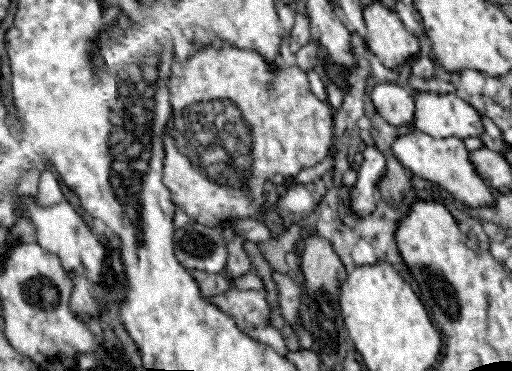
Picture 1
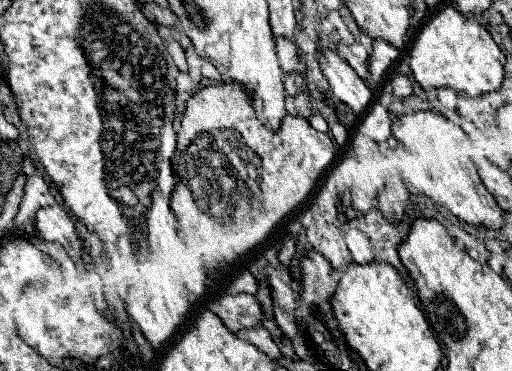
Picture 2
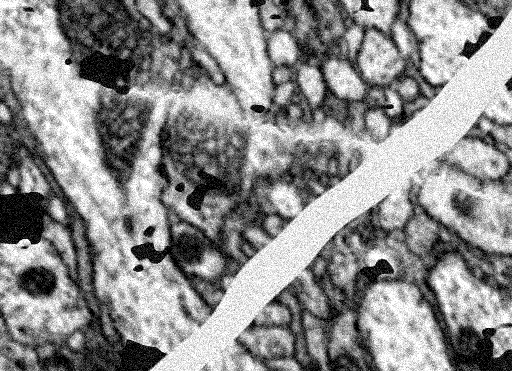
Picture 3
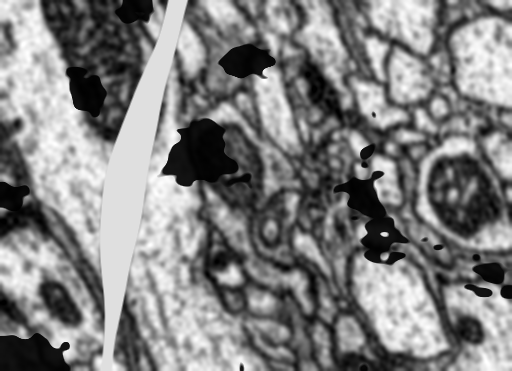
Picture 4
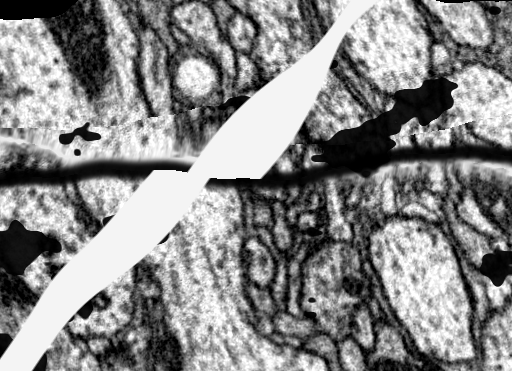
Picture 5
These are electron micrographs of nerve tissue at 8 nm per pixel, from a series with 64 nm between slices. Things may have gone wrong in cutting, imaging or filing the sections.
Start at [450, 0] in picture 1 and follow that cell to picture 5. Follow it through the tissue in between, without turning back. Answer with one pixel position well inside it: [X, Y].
[485, 111]

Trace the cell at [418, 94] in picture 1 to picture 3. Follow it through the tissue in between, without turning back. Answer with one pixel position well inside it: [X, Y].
[473, 155]

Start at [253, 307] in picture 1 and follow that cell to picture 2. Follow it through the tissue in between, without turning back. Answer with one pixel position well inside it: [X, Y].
[228, 308]

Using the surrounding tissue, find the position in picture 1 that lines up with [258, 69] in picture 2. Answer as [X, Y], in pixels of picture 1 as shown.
[259, 40]

